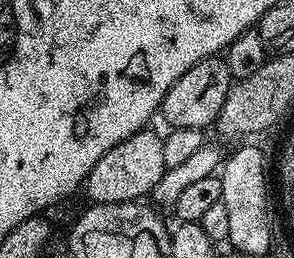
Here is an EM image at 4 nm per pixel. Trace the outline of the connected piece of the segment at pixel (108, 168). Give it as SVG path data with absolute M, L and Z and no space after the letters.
M144 129L133 133L133 137L125 137L121 145L113 145L113 149L109 149L109 153L105 153L105 157L93 165L85 184L85 192L92 204L134 203L150 196L151 190L168 169L163 135L151 130Z

